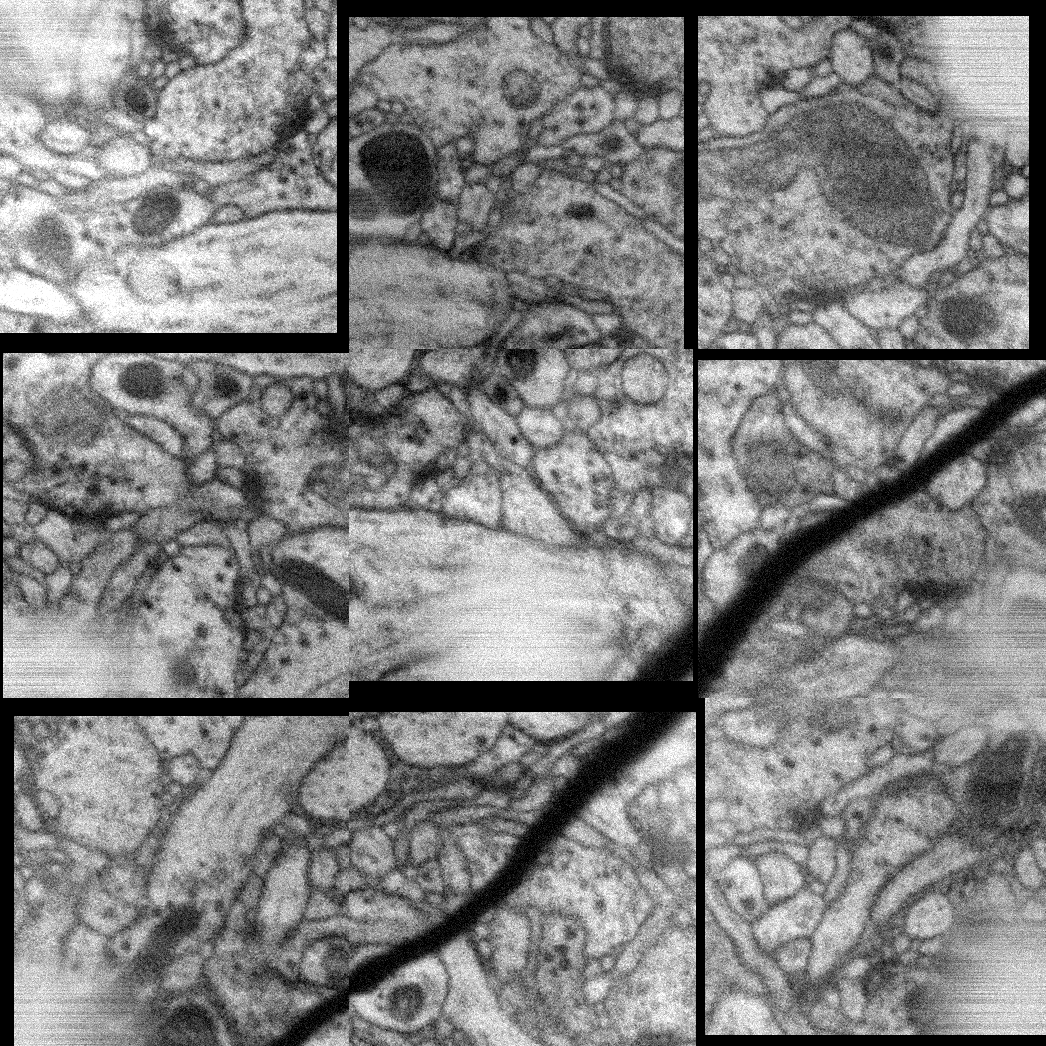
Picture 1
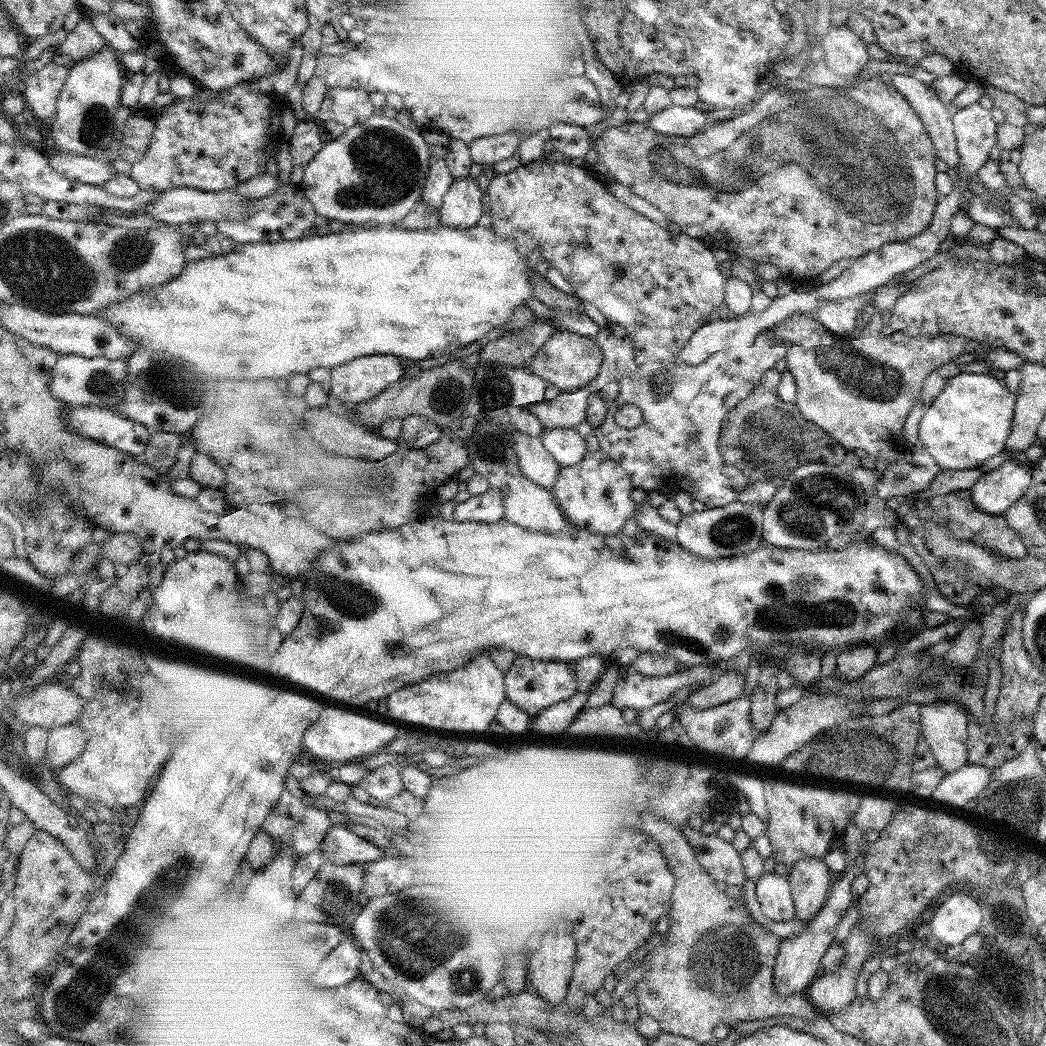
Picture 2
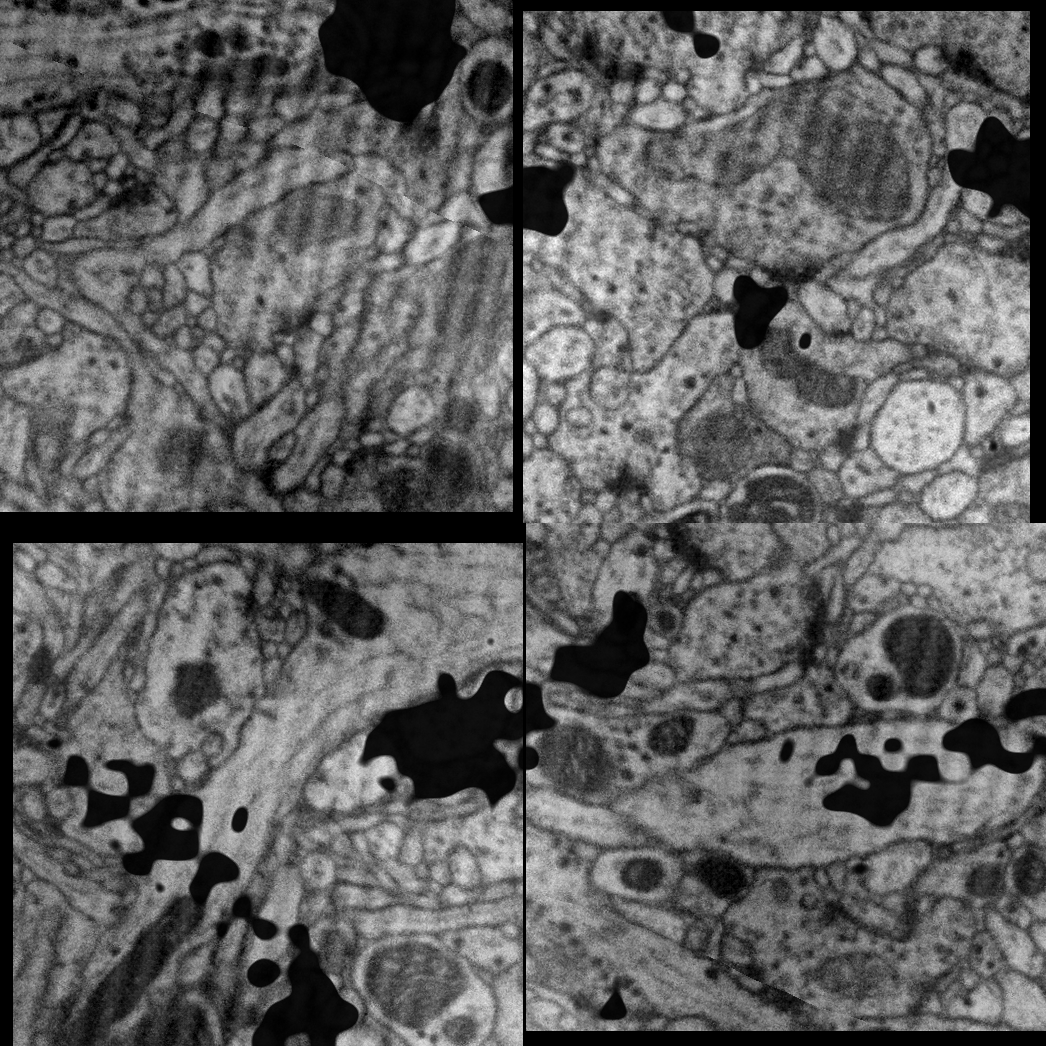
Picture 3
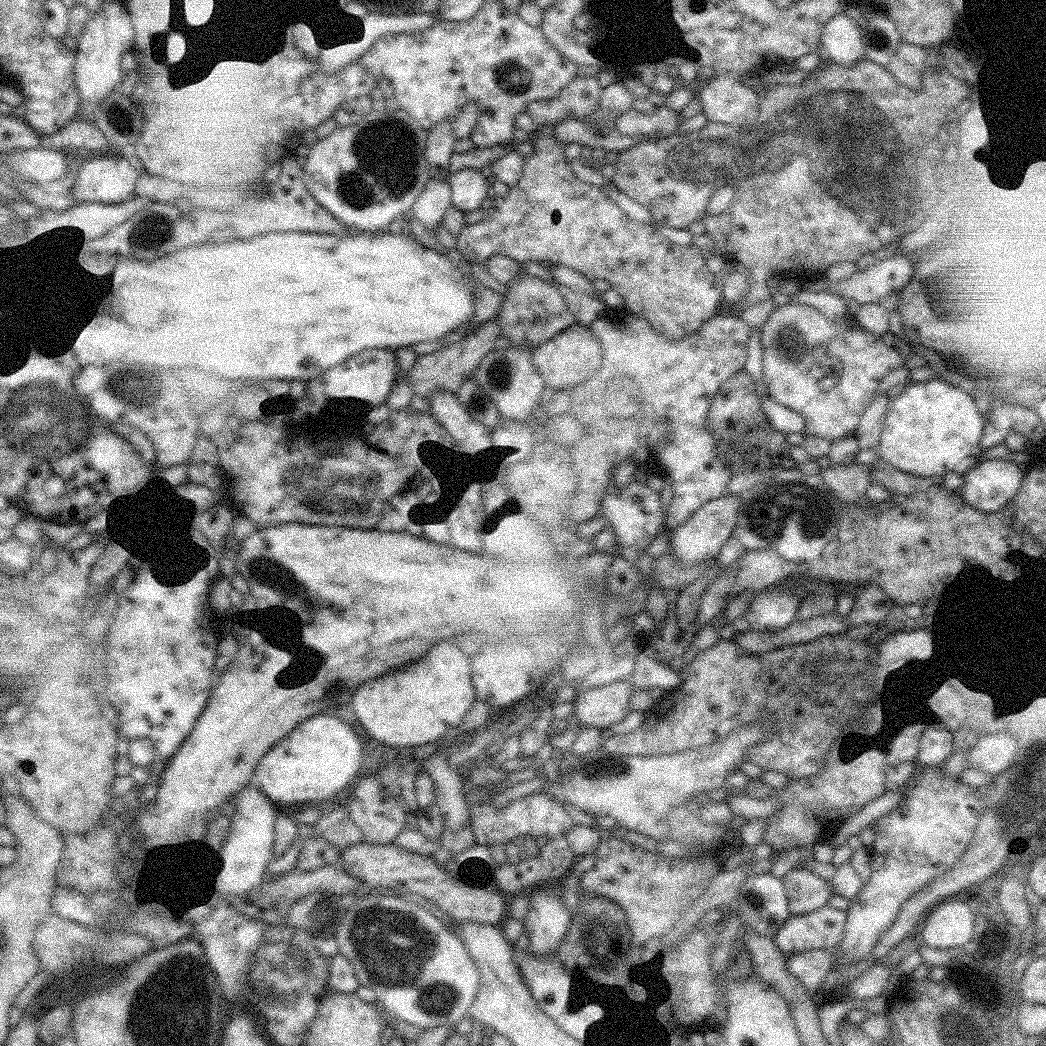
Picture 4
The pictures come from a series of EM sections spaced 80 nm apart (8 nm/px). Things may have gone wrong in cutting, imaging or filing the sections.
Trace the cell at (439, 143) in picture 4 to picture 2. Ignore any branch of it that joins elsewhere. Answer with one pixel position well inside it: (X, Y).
(441, 180)

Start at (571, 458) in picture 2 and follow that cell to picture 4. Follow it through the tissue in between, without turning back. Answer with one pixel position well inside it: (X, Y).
(513, 441)

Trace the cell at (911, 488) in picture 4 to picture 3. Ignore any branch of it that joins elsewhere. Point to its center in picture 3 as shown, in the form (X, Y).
(862, 473)

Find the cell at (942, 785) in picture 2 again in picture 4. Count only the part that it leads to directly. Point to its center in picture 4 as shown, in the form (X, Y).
(995, 752)

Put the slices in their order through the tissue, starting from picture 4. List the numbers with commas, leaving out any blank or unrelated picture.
4, 1, 3, 2

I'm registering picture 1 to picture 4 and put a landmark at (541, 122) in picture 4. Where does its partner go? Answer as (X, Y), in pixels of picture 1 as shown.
(550, 134)

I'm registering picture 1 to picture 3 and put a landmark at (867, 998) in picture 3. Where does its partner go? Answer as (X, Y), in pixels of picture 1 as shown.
(357, 487)

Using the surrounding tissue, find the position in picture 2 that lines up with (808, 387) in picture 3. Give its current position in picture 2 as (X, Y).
(858, 382)

